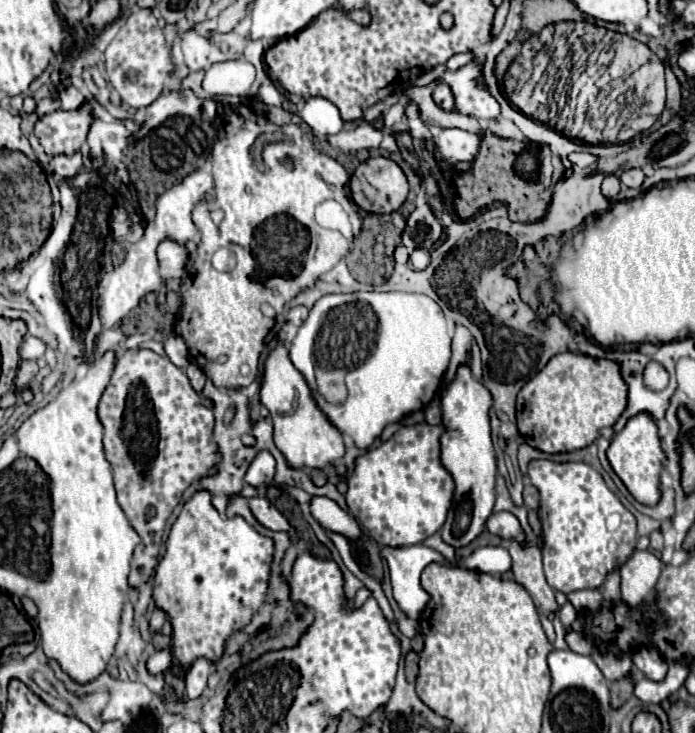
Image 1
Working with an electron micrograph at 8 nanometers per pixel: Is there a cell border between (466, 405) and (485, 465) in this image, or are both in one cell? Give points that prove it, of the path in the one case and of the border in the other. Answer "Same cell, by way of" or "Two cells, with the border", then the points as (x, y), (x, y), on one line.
Same cell, by way of (474, 433)

